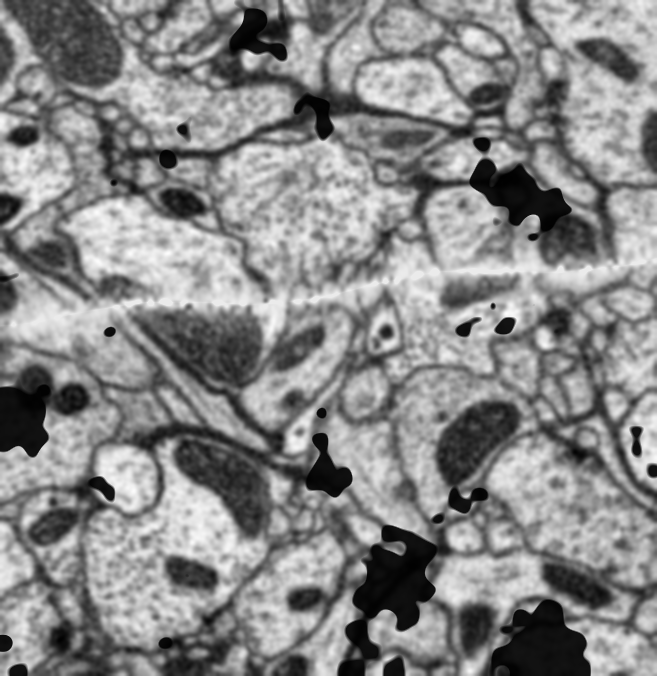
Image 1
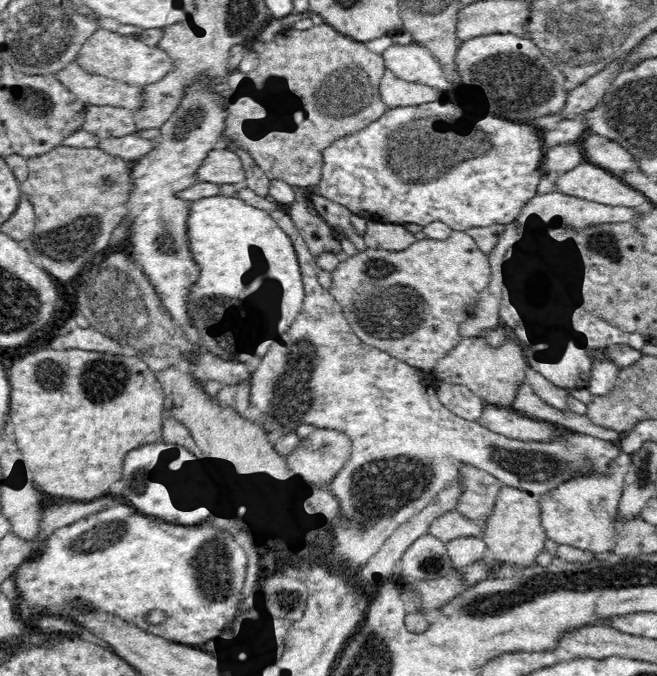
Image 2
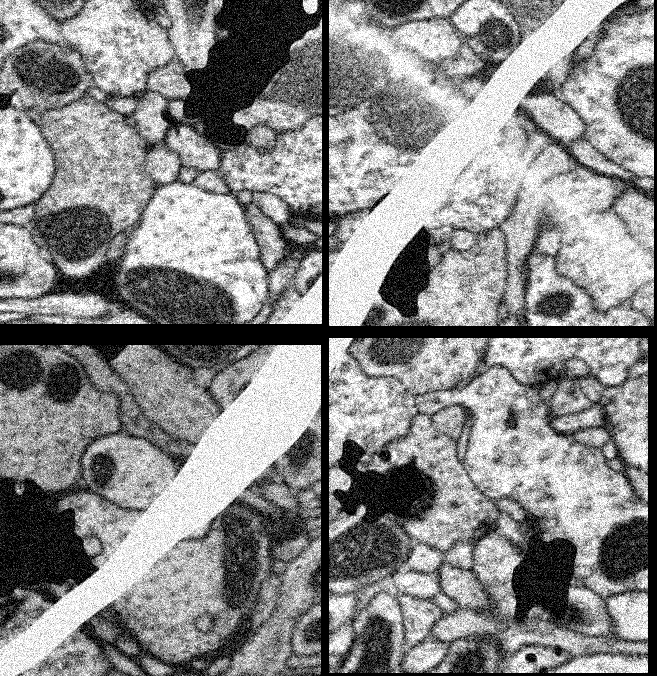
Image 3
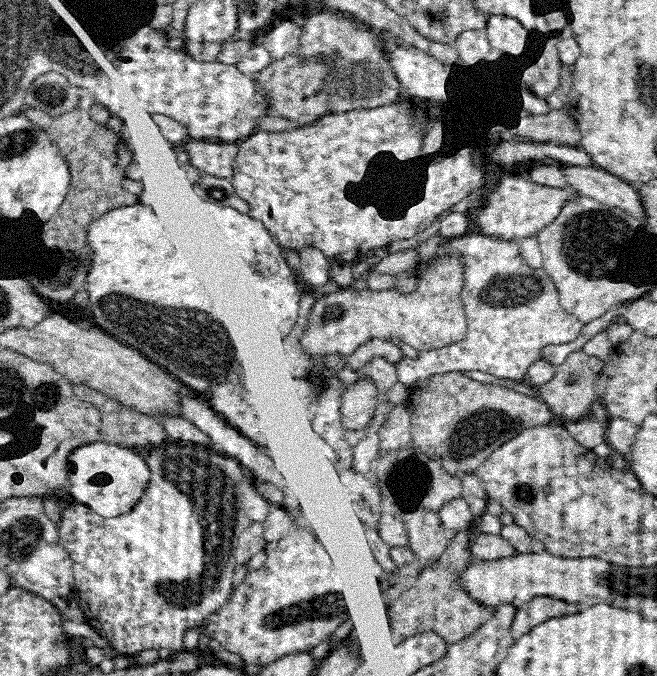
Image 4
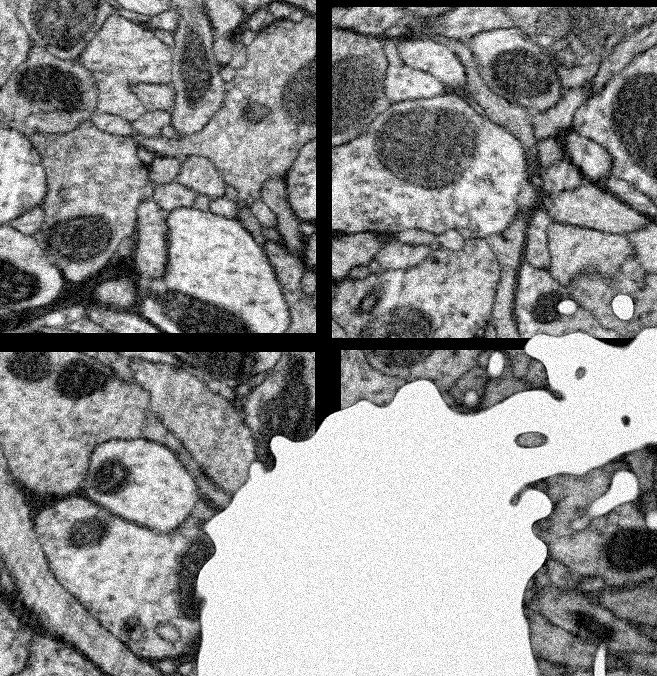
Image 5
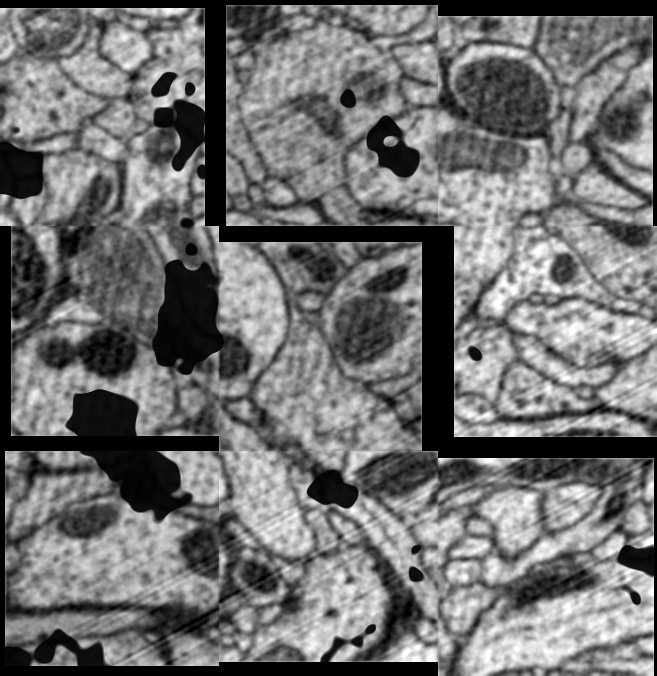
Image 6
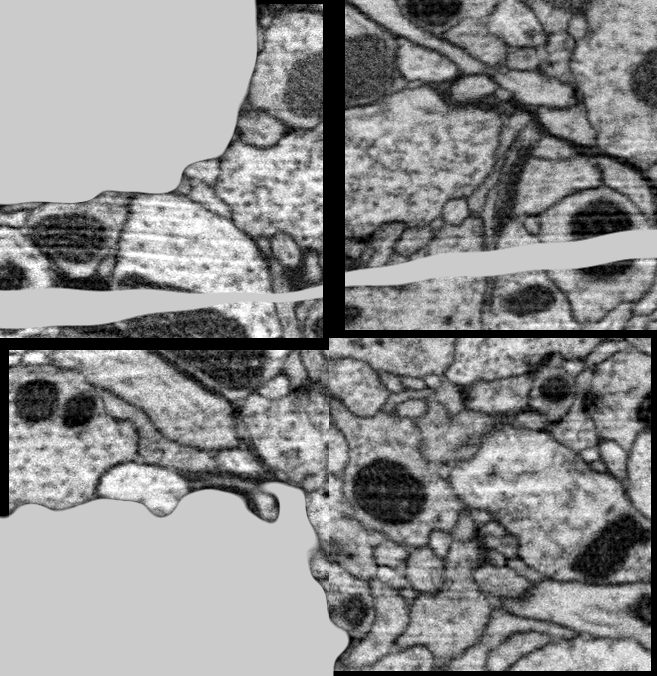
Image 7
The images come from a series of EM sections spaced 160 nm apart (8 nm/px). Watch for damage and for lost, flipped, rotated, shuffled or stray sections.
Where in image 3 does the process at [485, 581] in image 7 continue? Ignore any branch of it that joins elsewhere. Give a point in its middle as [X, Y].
[578, 608]

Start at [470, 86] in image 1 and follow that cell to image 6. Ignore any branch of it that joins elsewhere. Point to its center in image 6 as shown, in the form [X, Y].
[433, 63]

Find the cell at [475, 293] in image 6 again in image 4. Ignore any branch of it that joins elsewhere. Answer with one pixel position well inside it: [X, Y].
[431, 318]

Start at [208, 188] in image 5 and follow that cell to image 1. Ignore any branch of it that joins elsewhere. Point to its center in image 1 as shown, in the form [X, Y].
[192, 170]

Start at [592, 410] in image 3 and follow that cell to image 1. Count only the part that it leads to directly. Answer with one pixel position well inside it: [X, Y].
[451, 429]

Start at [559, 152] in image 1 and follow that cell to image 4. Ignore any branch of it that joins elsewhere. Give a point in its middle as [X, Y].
[591, 182]

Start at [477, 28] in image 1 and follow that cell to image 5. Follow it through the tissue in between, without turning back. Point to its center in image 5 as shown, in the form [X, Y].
[514, 66]

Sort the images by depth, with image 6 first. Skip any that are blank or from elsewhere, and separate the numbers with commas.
6, 2, 5, 3, 7, 4, 1

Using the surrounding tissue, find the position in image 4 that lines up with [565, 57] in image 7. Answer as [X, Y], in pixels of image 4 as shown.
[561, 75]

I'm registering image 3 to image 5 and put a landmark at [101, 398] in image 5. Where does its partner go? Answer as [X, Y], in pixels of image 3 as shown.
[92, 397]

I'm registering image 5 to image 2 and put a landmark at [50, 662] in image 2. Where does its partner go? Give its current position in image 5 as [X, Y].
[30, 665]

